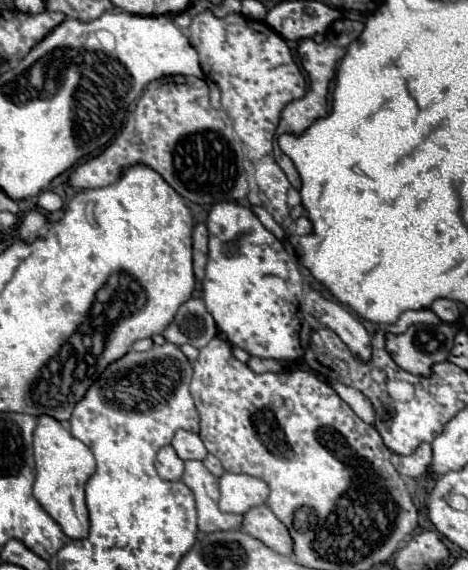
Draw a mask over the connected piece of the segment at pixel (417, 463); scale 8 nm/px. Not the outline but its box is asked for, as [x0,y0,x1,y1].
[392,442,432,478]

